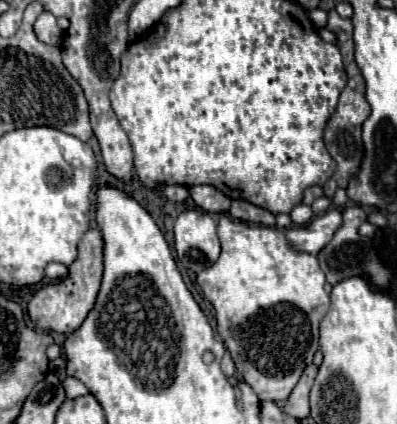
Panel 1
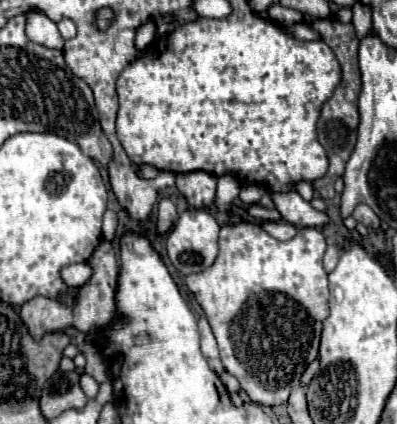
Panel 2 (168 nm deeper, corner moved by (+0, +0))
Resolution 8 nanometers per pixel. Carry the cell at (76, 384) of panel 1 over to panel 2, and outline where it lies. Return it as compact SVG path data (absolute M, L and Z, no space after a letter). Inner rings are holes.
M88 374L80 376L80 386L82 386L82 390L84 390L84 394L88 398L94 398L96 392L98 392L98 382L92 376L88 376Z

